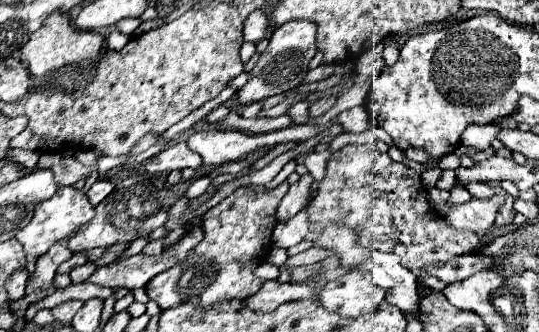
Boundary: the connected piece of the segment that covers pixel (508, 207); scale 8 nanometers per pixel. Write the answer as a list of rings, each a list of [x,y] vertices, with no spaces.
[[[502,191],[500,195],[504,195],[504,203],[502,203],[502,207],[500,207],[500,211],[498,211],[498,217],[496,217],[496,225],[498,225],[498,227],[510,225],[512,219],[514,219],[514,209],[512,209],[514,197],[510,197],[510,195],[504,193],[504,191]]]

